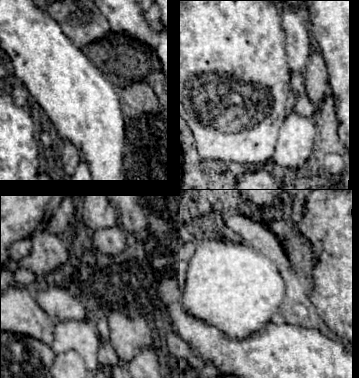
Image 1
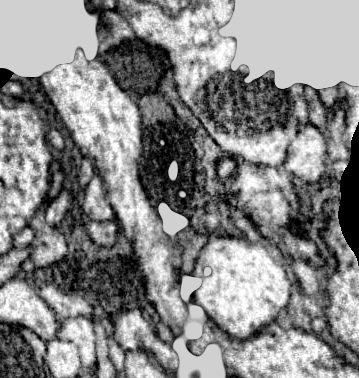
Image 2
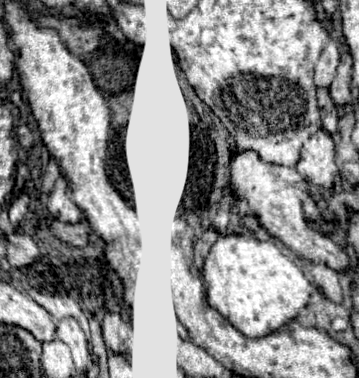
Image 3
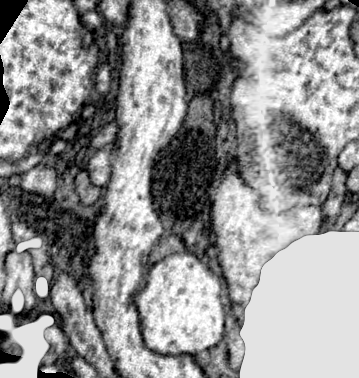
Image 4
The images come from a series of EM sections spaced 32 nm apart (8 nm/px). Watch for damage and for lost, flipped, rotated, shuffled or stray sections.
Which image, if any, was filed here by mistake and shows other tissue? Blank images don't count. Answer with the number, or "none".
none

